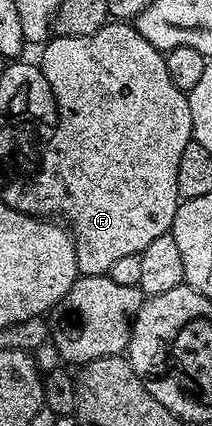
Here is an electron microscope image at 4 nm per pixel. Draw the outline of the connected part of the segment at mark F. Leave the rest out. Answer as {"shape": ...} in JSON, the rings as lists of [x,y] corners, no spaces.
{"shape":[[[126,20],[107,21],[106,25],[88,36],[51,37],[40,51],[42,51],[40,65],[44,76],[48,76],[48,84],[52,84],[52,96],[58,105],[56,125],[53,127],[54,135],[51,136],[50,143],[45,143],[44,146],[46,174],[42,174],[42,186],[38,186],[38,190],[42,190],[42,206],[50,202],[54,210],[62,210],[61,221],[68,227],[74,240],[79,275],[106,274],[112,268],[112,264],[116,264],[116,260],[123,256],[141,254],[144,248],[148,248],[148,244],[152,244],[152,240],[156,240],[156,236],[170,233],[170,226],[174,222],[180,201],[176,172],[180,168],[180,156],[184,156],[184,148],[188,148],[194,136],[190,100],[183,90],[172,84],[172,76],[168,76],[165,53],[148,44],[148,40],[144,40],[144,36],[140,36],[137,28]]]}

